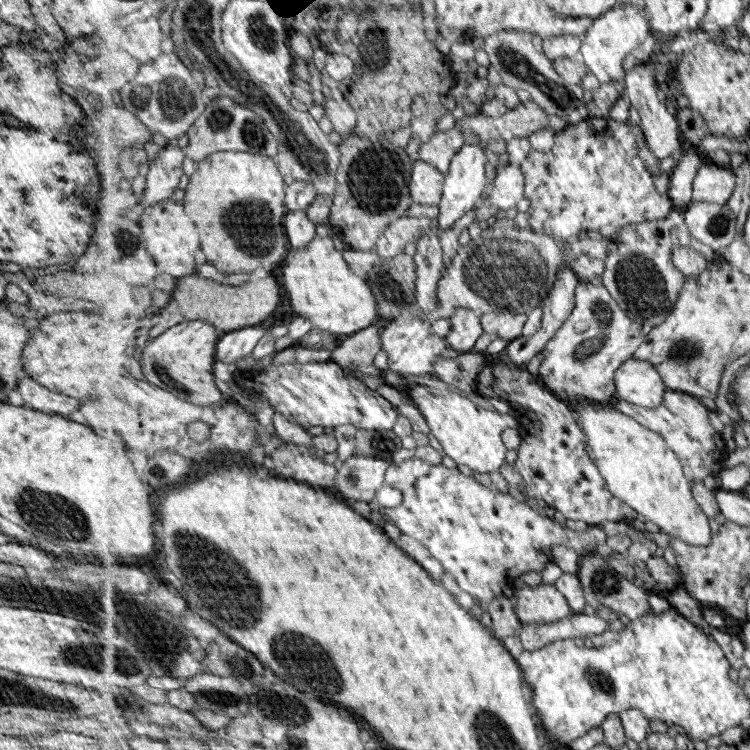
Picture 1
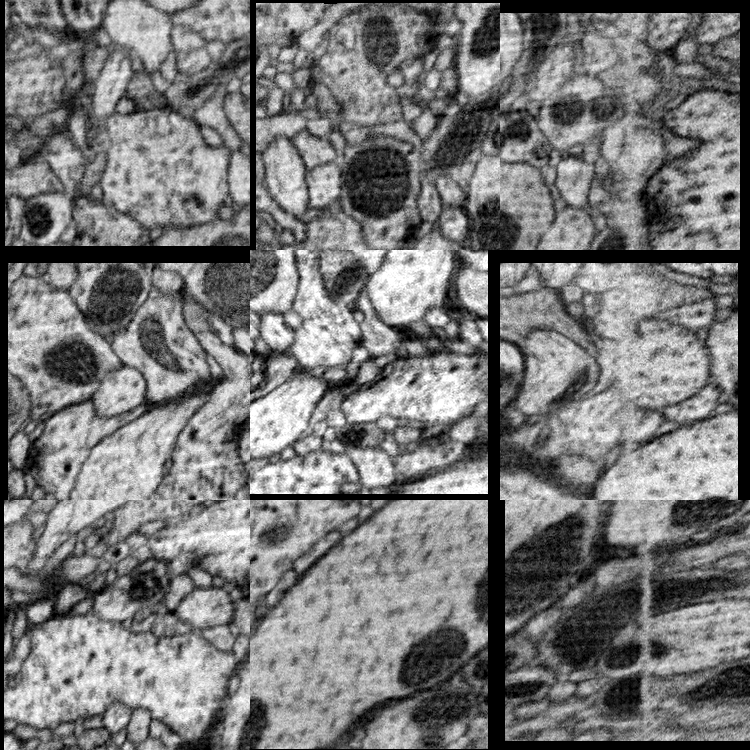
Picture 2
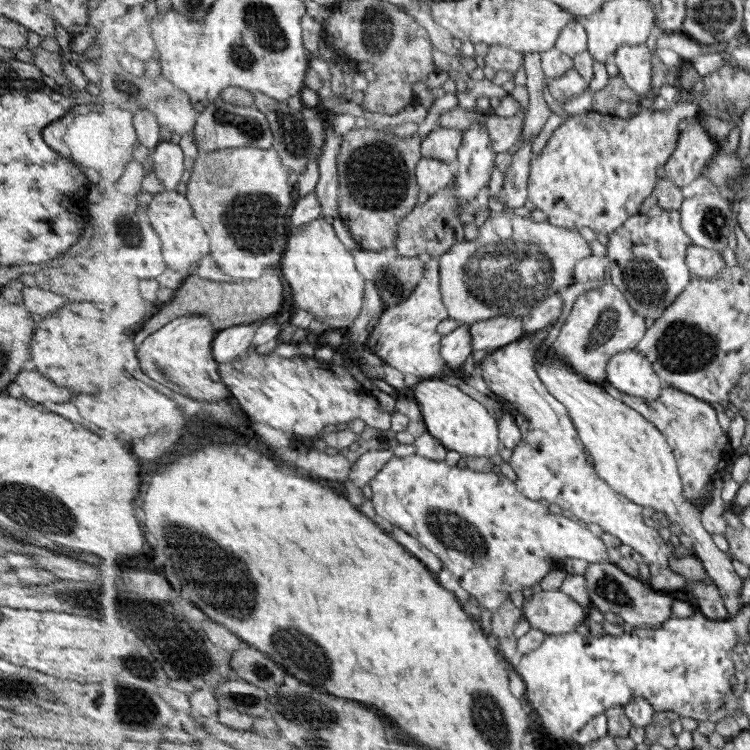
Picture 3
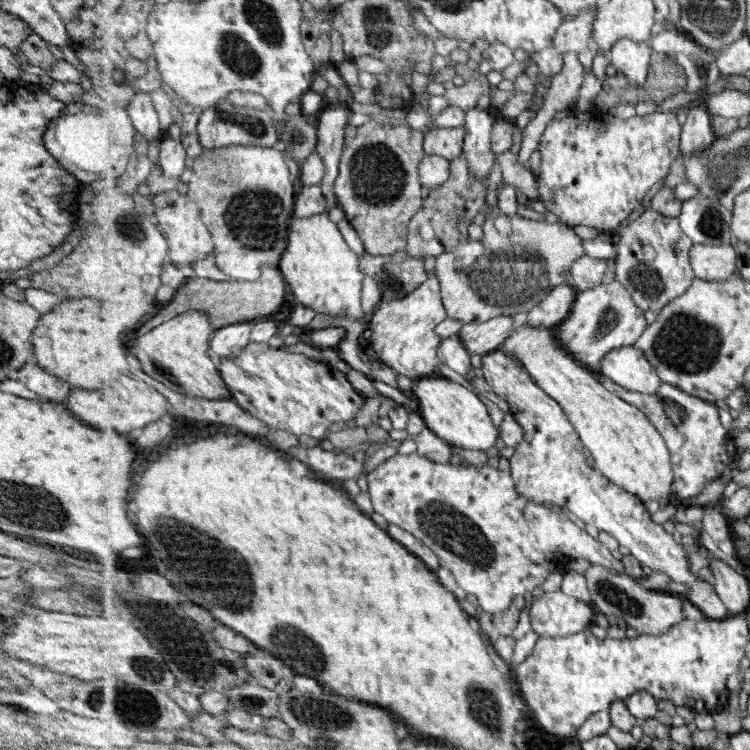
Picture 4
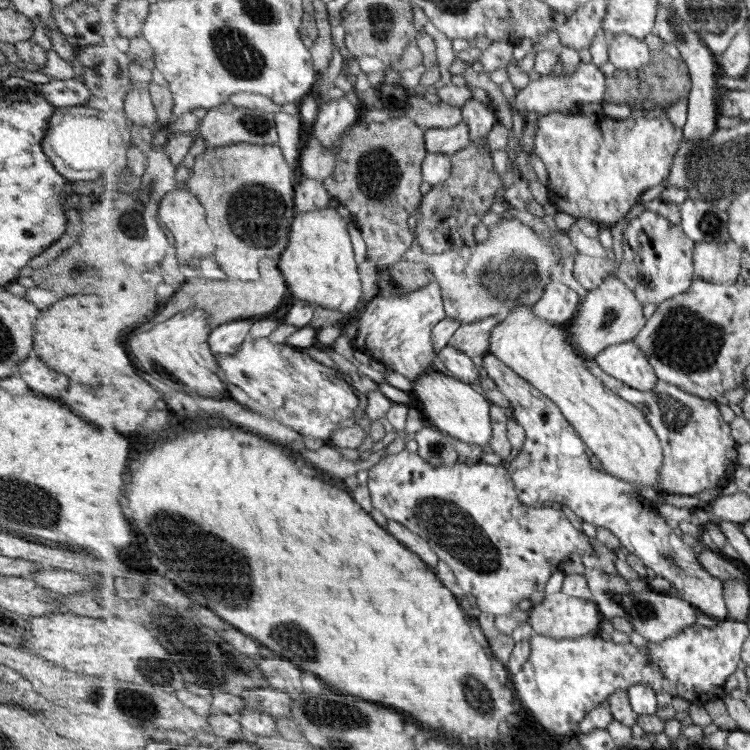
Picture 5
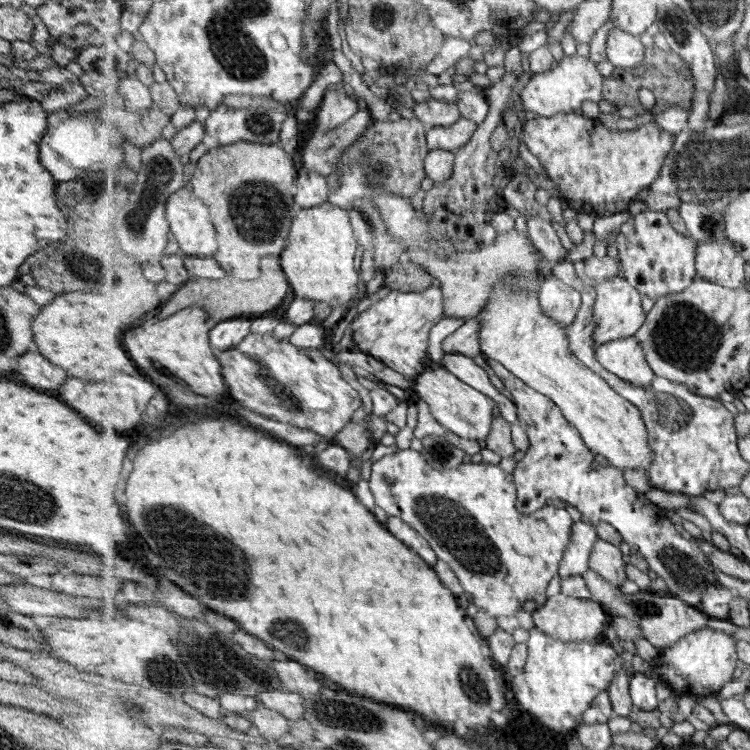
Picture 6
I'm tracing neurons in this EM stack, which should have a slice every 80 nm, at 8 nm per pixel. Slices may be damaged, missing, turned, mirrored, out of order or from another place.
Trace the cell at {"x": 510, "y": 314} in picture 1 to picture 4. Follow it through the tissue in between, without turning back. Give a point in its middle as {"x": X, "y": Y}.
{"x": 484, "y": 338}

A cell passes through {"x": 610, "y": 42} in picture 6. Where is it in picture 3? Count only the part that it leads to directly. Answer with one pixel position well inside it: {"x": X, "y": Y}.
{"x": 635, "y": 62}

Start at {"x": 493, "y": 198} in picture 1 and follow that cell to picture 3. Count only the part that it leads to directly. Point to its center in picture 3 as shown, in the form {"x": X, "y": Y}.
{"x": 516, "y": 194}

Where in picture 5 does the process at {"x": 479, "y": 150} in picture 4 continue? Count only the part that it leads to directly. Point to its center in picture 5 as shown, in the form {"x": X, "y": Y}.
{"x": 481, "y": 117}

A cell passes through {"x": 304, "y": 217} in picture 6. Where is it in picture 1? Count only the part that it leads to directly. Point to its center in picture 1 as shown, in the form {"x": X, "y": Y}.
{"x": 337, "y": 300}

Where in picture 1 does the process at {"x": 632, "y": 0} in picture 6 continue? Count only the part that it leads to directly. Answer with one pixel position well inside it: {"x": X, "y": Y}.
{"x": 616, "y": 34}

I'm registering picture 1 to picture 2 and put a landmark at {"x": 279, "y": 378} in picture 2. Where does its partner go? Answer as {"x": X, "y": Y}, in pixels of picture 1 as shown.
{"x": 457, "y": 384}

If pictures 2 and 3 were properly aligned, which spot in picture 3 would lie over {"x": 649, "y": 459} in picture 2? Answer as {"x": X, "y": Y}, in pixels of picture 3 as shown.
{"x": 88, "y": 447}

